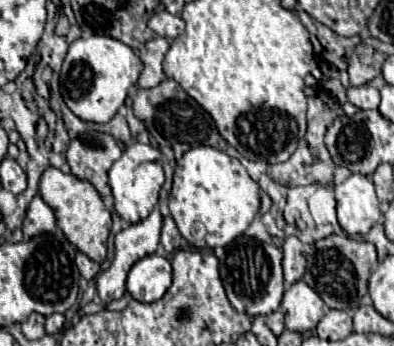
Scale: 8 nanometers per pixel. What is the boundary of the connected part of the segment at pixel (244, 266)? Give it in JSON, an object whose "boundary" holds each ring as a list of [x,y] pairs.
{"boundary":[[[237,237],[233,243],[225,247],[225,261],[219,265],[221,281],[227,291],[227,299],[239,313],[247,313],[249,317],[269,315],[279,309],[283,297],[283,269],[281,269],[283,253],[273,243],[261,243],[251,237]]]}

